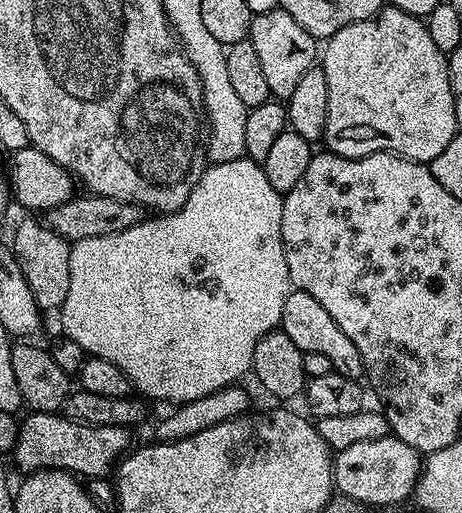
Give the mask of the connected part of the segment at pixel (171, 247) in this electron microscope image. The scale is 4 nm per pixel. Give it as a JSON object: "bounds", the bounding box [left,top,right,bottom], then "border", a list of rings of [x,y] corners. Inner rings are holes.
{"bounds":[60,158,292,405],"border":[[[243,158],[232,164],[215,164],[207,167],[196,182],[192,194],[184,206],[176,212],[159,215],[158,220],[143,219],[141,224],[132,226],[120,234],[108,234],[100,238],[84,238],[73,241],[70,249],[70,277],[68,278],[68,298],[64,298],[60,309],[61,331],[68,338],[80,342],[80,346],[90,356],[99,356],[112,366],[120,366],[130,379],[133,391],[154,400],[171,400],[171,405],[187,404],[196,398],[204,398],[221,388],[239,383],[242,375],[249,373],[254,366],[256,342],[264,334],[275,331],[281,325],[284,302],[292,291],[288,262],[282,245],[282,201],[283,193],[272,190],[272,182],[264,174],[261,163]]]}

